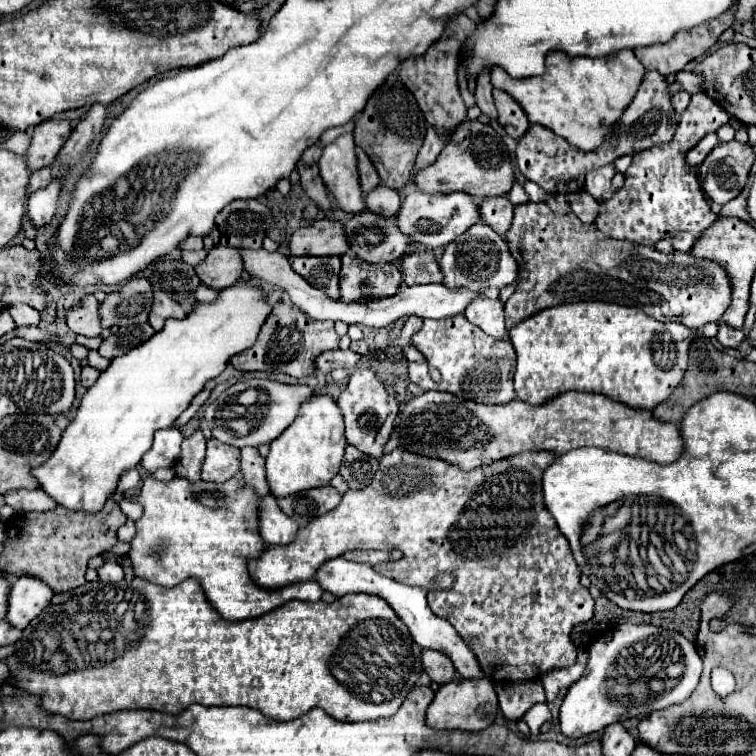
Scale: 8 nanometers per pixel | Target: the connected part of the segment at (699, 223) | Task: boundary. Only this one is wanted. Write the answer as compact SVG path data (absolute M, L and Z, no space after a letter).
M705 92L693 94L689 108L679 118L673 140L633 156L633 162L625 172L625 184L611 200L601 202L599 206L599 214L595 218L597 230L609 238L651 246L657 240L671 238L683 230L701 234L705 228L709 228L713 220L717 220L717 214L713 216L711 204L699 184L697 168L689 166L685 156L705 134L719 130L729 122L729 118L731 116L717 102L709 100Z

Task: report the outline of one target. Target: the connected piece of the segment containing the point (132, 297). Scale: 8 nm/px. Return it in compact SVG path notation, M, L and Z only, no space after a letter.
M131 278L119 290L107 294L101 302L101 328L143 324L153 304L153 292L147 278Z

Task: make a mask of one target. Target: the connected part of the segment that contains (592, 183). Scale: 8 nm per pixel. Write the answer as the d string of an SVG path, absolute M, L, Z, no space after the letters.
M607 164L607 166L601 166L593 172L589 172L587 176L587 182L585 182L585 190L595 198L599 200L603 196L603 192L611 186L611 178L615 176L615 168L613 164Z

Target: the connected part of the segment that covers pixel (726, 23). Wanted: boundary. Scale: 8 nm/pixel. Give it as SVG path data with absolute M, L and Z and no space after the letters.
M737 4L733 8L729 8L729 12L725 12L725 16L717 16L717 20L709 20L709 24L701 24L697 28L689 28L685 32L677 32L677 36L673 36L673 40L665 42L665 44L655 44L649 48L635 48L635 56L639 58L639 62L647 68L647 70L657 70L663 76L669 74L677 74L681 72L691 60L701 58L707 54L707 50L717 42L717 38L731 28L733 20L735 20L735 12L737 12Z

